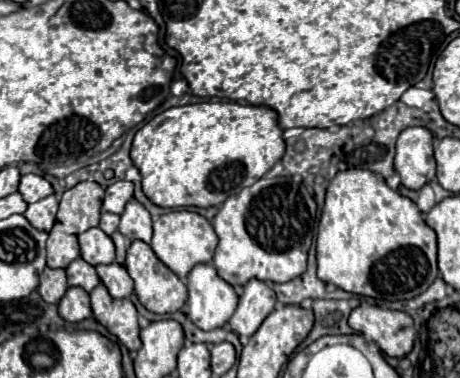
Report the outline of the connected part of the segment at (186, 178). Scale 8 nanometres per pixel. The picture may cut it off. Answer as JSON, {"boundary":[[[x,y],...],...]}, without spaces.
{"boundary":[[[204,101],[172,107],[152,117],[132,141],[132,161],[142,175],[142,189],[160,207],[214,207],[230,193],[250,187],[284,155],[278,113],[270,107],[236,101]]]}

